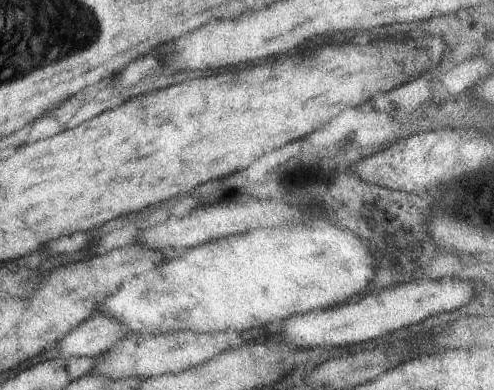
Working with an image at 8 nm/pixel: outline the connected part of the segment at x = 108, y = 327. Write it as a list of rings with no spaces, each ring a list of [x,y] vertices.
[[[97,313],[60,340],[59,356],[101,357],[128,334],[127,327],[110,319],[109,315]]]

